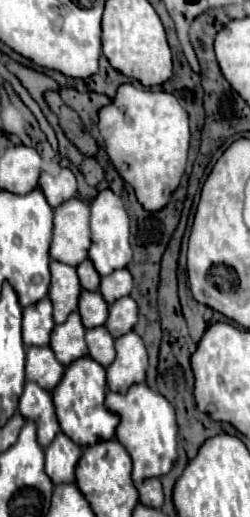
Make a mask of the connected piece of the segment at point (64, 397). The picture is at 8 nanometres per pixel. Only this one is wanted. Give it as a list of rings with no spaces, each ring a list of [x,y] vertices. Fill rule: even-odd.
[[[89,356],[79,358],[71,366],[67,366],[59,386],[53,390],[53,402],[61,430],[81,448],[93,446],[95,442],[103,442],[115,436],[119,416],[107,410],[105,392],[107,392],[107,372],[103,366],[99,366],[99,362],[95,362]]]

